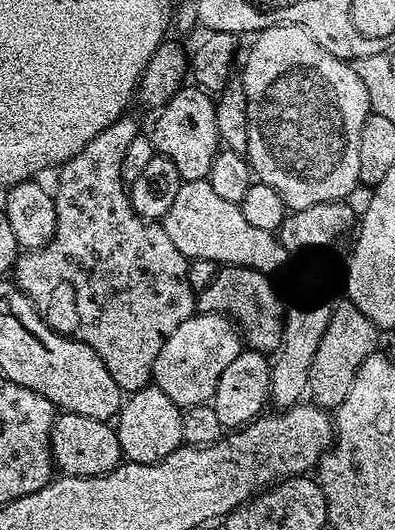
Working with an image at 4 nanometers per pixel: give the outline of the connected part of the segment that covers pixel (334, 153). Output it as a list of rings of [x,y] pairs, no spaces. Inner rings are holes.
[[[274,25],[268,29],[259,30],[255,41],[251,45],[251,50],[247,53],[247,62],[243,65],[243,75],[241,82],[248,97],[248,149],[245,154],[251,172],[262,184],[273,187],[281,195],[281,199],[287,204],[288,210],[304,209],[313,207],[317,203],[329,203],[330,201],[342,201],[350,198],[350,193],[354,191],[355,185],[360,184],[359,156],[357,147],[361,143],[361,127],[365,127],[365,119],[371,112],[369,95],[365,95],[365,83],[357,75],[357,71],[348,62],[342,61],[339,57],[329,55],[317,39],[309,30],[301,25]]]

